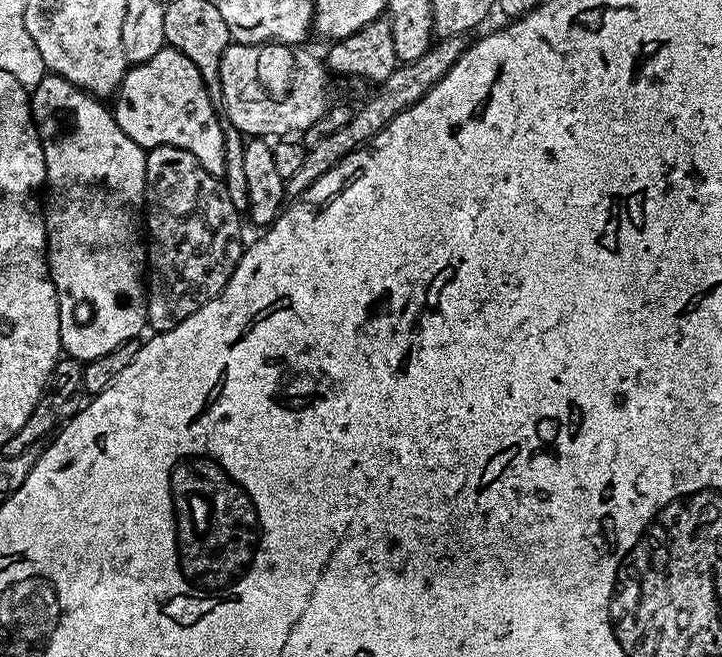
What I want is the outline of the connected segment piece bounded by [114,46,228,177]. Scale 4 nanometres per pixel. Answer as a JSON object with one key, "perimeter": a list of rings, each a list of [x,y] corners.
{"perimeter":[[[165,46],[158,50],[158,54],[154,54],[154,58],[129,67],[127,74],[122,78],[120,88],[114,93],[114,115],[118,126],[122,126],[124,133],[134,138],[138,146],[146,150],[157,148],[160,144],[181,148],[194,154],[194,158],[202,162],[202,170],[206,170],[211,176],[223,177],[224,163],[228,160],[228,152],[224,149],[225,125],[218,115],[217,105],[216,108],[212,105],[212,96],[213,93],[202,82],[202,74],[198,74],[198,66],[194,66],[194,62],[190,62],[190,58],[186,58],[186,54],[182,54],[177,48]]]}

